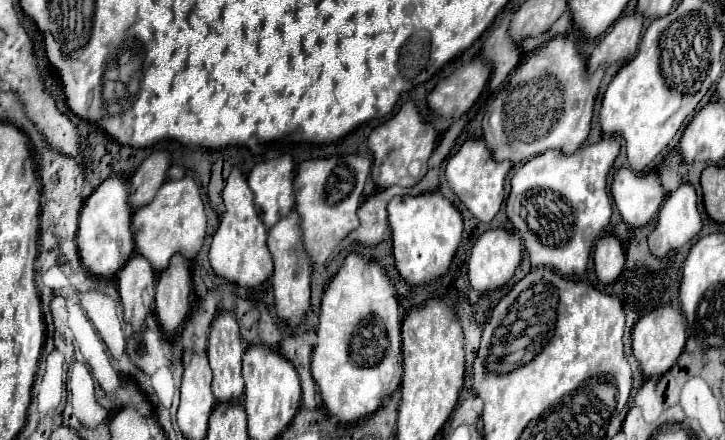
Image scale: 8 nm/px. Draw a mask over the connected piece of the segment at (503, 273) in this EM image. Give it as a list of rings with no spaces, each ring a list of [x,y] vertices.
[[[504,228],[484,232],[470,254],[468,278],[474,290],[496,290],[504,286],[522,260],[522,242]]]

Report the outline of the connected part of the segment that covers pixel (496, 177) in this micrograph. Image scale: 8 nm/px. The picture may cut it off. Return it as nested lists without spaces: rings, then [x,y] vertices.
[[[474,138],[474,140],[466,140],[458,152],[448,160],[446,164],[446,180],[452,188],[452,192],[464,202],[464,206],[478,218],[484,222],[490,222],[502,202],[504,202],[504,180],[508,170],[512,168],[510,160],[504,162],[496,162],[492,156],[492,150],[484,144],[482,138]]]

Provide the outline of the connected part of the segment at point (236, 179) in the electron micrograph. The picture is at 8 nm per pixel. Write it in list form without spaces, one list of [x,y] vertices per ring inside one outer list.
[[[238,166],[232,168],[222,196],[224,196],[226,212],[220,218],[220,226],[212,234],[212,244],[208,250],[210,264],[218,276],[232,280],[238,286],[246,286],[246,288],[260,286],[272,274],[272,256],[266,246],[268,230],[256,212],[254,196],[246,184],[246,176]]]

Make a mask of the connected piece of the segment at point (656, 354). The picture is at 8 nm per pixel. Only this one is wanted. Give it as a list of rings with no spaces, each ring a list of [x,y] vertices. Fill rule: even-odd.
[[[656,308],[648,314],[644,314],[632,330],[632,352],[638,360],[638,364],[642,366],[646,376],[662,376],[666,374],[678,360],[678,356],[682,354],[684,342],[688,338],[686,334],[686,318],[682,316],[682,312],[678,308]]]

